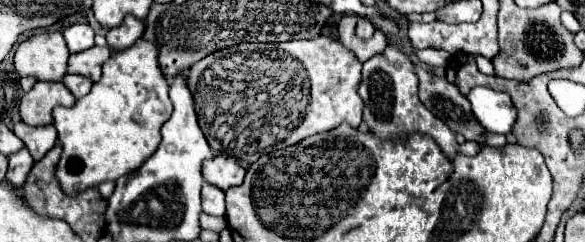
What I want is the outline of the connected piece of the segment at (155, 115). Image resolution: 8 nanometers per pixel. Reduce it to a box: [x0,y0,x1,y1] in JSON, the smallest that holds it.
[55,39,173,195]

